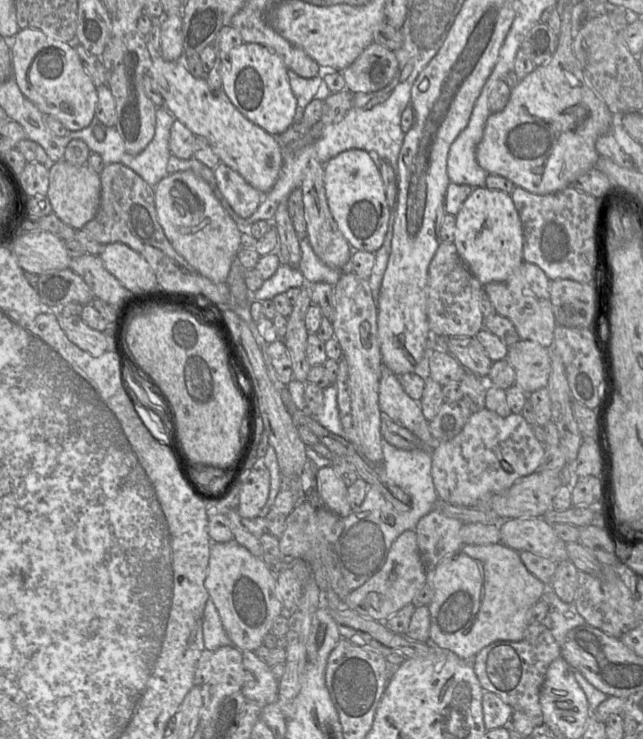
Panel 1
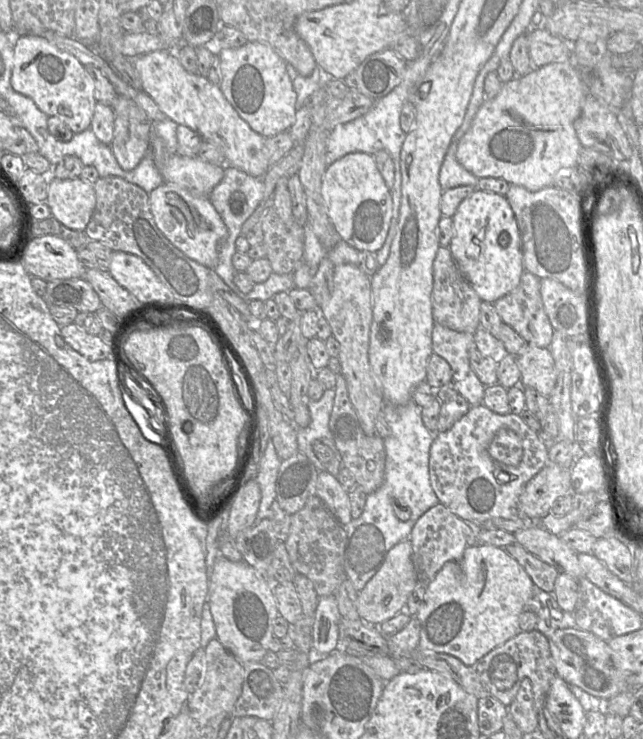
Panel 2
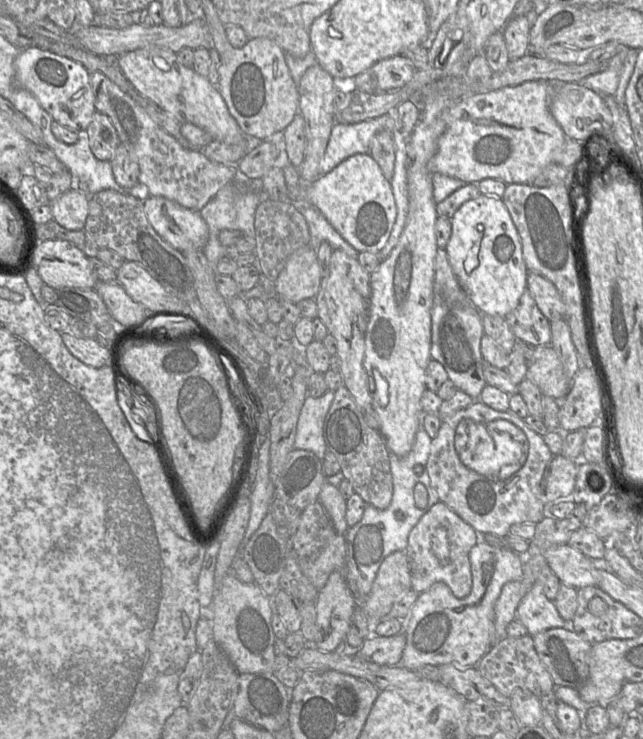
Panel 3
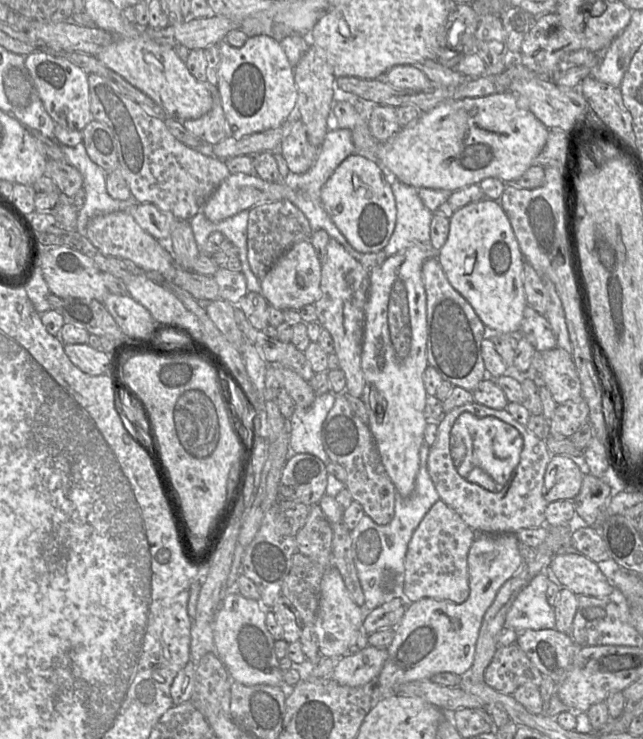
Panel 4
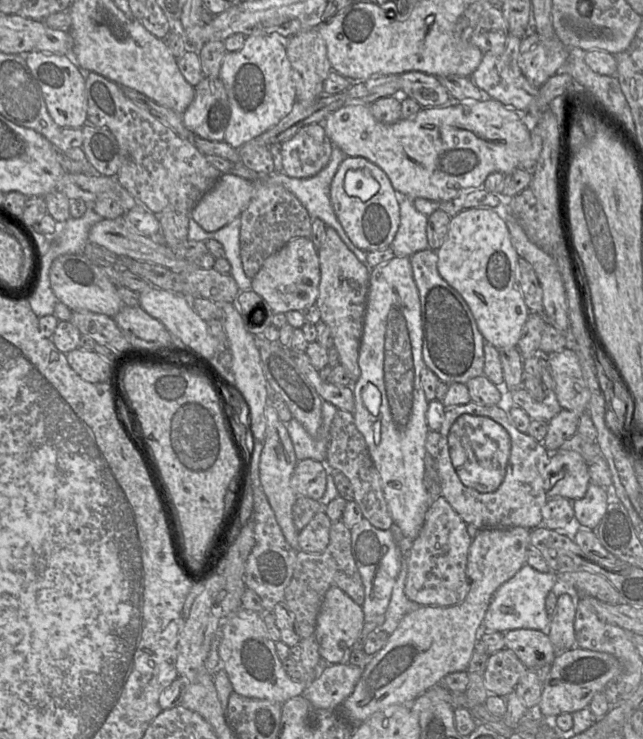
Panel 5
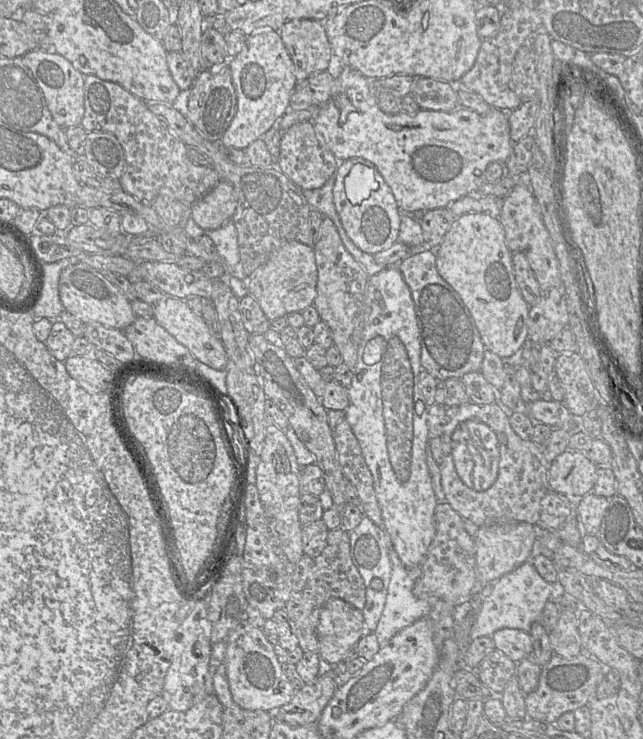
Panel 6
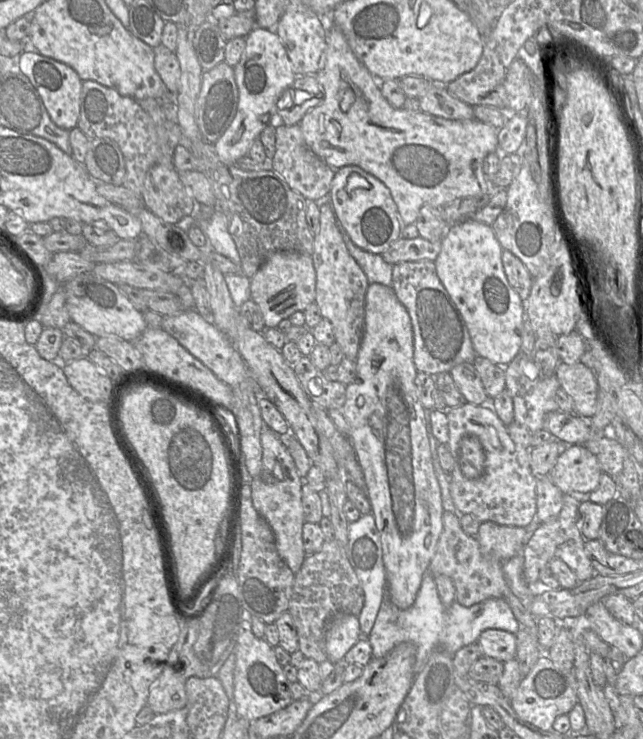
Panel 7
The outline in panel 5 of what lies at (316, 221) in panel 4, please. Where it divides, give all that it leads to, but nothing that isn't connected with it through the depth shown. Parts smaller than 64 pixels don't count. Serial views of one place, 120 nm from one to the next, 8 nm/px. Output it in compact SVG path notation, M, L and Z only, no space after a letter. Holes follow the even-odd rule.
M333 145L331 158L329 163L324 167L318 174L313 177L306 179L298 179L292 178L286 175L284 172L271 172L271 173L257 173L251 169L248 169L243 163L235 163L234 167L231 169L229 173L245 178L251 182L264 182L266 184L276 184L284 187L286 190L294 194L301 204L308 211L309 215L312 219L321 219L325 222L327 226L332 227L342 241L345 243L347 248L357 257L357 259L363 263L364 265L368 265L367 263L367 252L360 250L350 241L344 229L342 228L331 203L330 199L330 187L332 180L341 164L341 162L347 157L343 151L337 146Z

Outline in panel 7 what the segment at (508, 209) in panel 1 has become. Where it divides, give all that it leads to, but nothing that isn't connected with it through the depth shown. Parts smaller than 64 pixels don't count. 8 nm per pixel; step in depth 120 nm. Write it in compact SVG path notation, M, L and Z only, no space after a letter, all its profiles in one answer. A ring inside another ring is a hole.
M464 219L456 224L449 224L441 240L440 253L434 261L437 276L460 312L477 356L487 358L494 364L508 364L520 352L525 317L524 301L505 275L502 251L503 247L497 240L492 225Z

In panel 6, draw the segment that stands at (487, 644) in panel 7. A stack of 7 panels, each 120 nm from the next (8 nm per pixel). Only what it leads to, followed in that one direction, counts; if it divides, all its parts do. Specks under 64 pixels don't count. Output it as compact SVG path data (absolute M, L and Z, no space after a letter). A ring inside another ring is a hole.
M503 628L494 632L492 638L495 643L495 649L503 652L516 663L532 656L533 647L529 632Z

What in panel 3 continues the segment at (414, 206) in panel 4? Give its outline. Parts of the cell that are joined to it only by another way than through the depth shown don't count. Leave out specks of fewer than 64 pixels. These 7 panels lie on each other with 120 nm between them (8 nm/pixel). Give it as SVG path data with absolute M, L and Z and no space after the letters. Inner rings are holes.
M407 159L406 164L401 164L400 168L397 167L397 163L395 162L394 175L390 184L395 199L397 215L388 241L383 249L379 252L381 260L385 260L389 256L391 251L397 245L405 227L409 209L407 187Z

